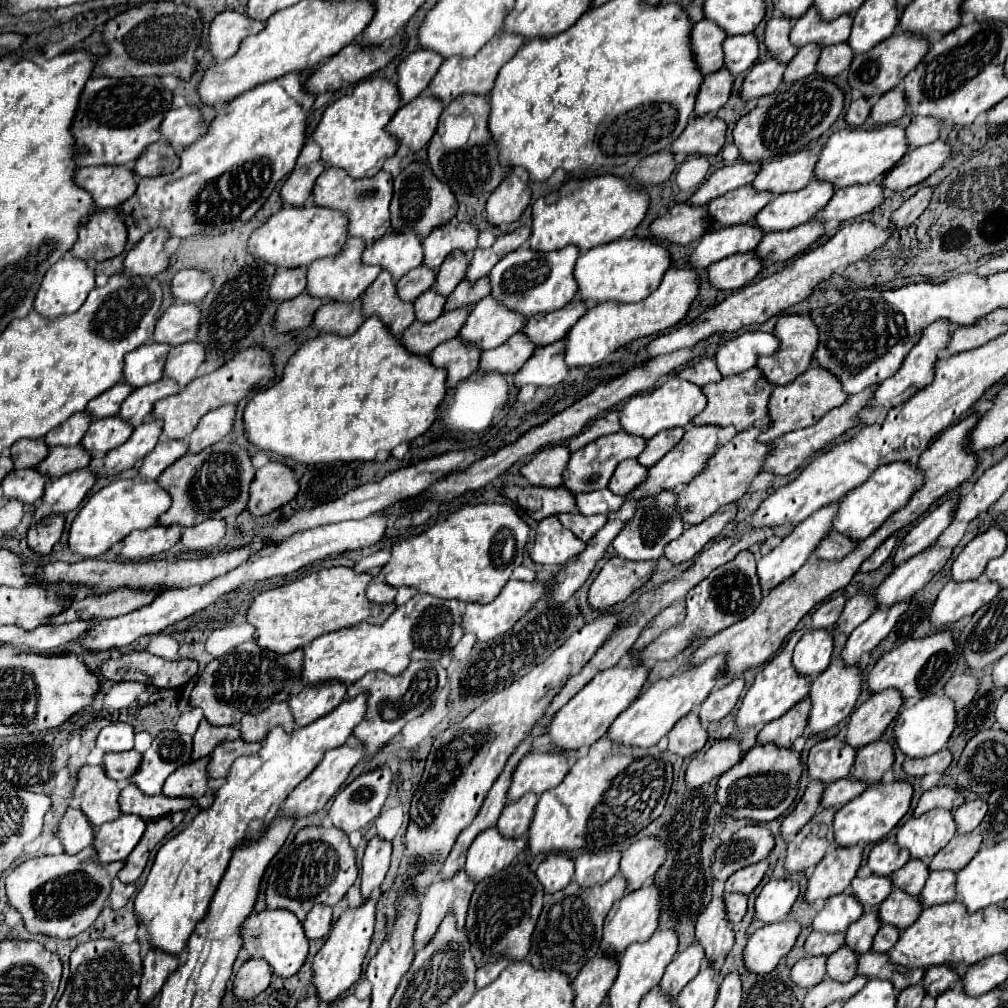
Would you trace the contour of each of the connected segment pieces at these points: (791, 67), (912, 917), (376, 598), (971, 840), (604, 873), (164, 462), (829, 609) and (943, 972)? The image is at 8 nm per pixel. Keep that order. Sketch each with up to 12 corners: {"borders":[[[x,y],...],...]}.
{"borders":[[[806,44],[788,62],[784,82],[816,70],[822,46]],[[896,888],[878,912],[904,930],[918,920],[922,902]],[[374,582],[366,596],[376,604],[390,604],[396,598],[396,588]],[[978,832],[958,834],[930,870],[962,870],[978,852]],[[580,852],[574,880],[606,884],[618,872],[620,852]],[[160,440],[140,478],[156,480],[188,452],[186,440]],[[836,596],[812,614],[812,628],[834,626],[846,598]],[[930,966],[926,992],[940,996],[960,980],[950,966]]]}

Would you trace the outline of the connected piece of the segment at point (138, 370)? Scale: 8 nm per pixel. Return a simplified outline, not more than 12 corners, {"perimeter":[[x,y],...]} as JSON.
{"perimeter":[[168,344],[126,354],[124,382],[136,388],[164,376]]}

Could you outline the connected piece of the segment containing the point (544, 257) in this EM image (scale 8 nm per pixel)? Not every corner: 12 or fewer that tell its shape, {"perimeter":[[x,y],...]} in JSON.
{"perimeter":[[514,250],[490,272],[492,296],[524,316],[576,292],[580,252]]}

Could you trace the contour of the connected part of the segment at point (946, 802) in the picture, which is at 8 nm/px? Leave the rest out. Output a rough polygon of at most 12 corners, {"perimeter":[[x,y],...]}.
{"perimeter":[[948,784],[922,794],[914,816],[932,808],[956,810],[966,798]]}

